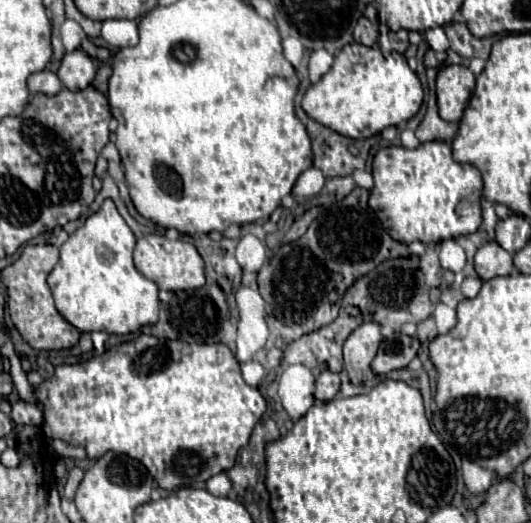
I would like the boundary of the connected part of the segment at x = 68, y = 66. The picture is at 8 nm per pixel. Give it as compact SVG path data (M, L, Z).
M76 49L72 53L66 53L60 61L60 69L58 69L58 79L62 81L62 85L70 91L78 91L78 89L86 89L92 79L96 75L96 67L92 57L82 51Z

